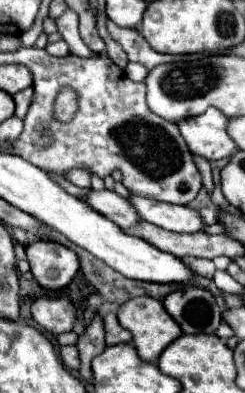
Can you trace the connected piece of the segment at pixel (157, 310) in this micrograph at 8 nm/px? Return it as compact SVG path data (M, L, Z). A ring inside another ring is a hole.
M146 295L126 301L118 311L118 321L132 333L132 343L144 361L158 361L160 353L182 335L164 305Z

